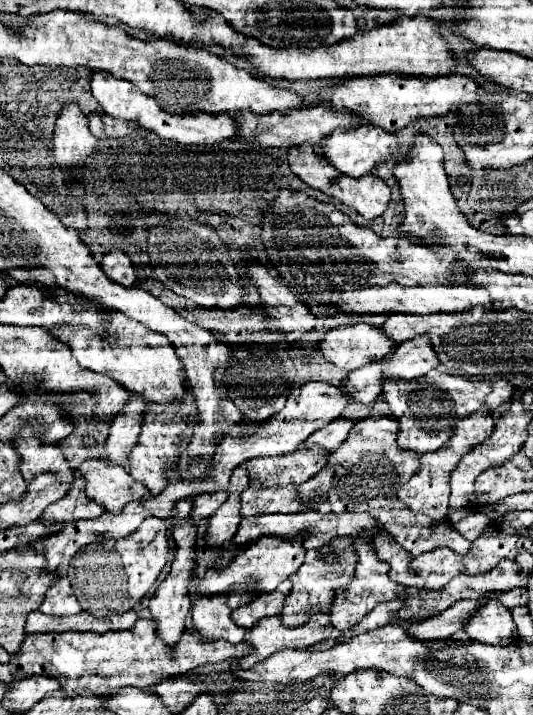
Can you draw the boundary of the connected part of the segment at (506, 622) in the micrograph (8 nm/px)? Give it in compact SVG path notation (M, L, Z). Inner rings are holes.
M488 599L464 625L464 631L472 641L488 645L510 645L516 635L510 609L498 599Z

